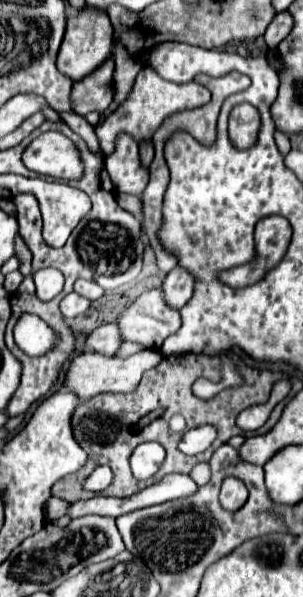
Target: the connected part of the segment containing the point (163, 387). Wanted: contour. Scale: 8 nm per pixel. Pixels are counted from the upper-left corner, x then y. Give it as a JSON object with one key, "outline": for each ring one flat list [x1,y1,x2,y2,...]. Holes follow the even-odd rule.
{"outline":[[228,351,226,357,230,357,240,367,240,371,244,375,244,385,236,387,236,389,224,389,208,401,198,399,192,393,192,385,200,377,210,379,214,383,220,381,220,355,204,355,204,353,200,353,200,355,186,353,186,355,178,355,178,357,164,357,160,361,160,365,156,365,154,369,144,373,136,391,132,391,132,393,102,393,102,395,96,395,96,397,84,401,74,413,74,437,86,449,88,463,78,473,58,481,52,489,52,495,64,497,66,501,76,503,76,501,82,501,82,499,92,499,96,495,130,497,130,495,142,491,144,487,148,487,148,481,136,481,132,477,128,459,130,459,132,451,144,441,156,441,166,449,166,461,164,461,164,467,156,473,156,481,160,481,168,473,186,473,188,475,194,469,194,465,206,463,210,459,210,455,222,443,226,443,230,437,240,433,240,429,236,427,238,413,252,407,252,405,266,403,268,395,270,395,268,393,268,369,248,367,232,351],[174,415,182,415,186,419,188,429,194,429,194,427,200,427,200,425,214,425,216,431,218,431,218,437,212,443,212,447,208,447,204,453,194,455,194,457,184,455,178,449,178,443,180,443,184,433,182,431,174,433,170,429,170,419],[98,465,110,465,110,469,114,471,114,481,102,493,90,493,90,491,84,489,84,479]]}

